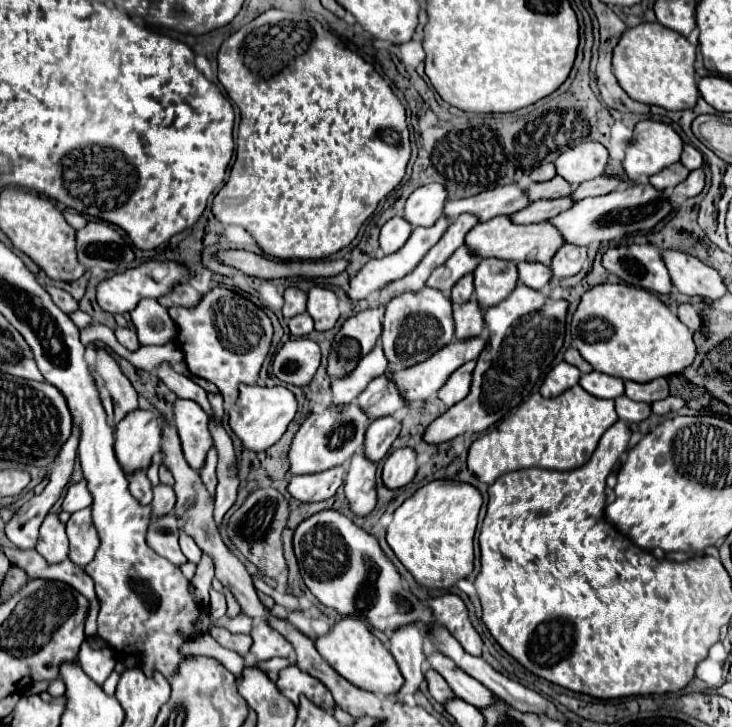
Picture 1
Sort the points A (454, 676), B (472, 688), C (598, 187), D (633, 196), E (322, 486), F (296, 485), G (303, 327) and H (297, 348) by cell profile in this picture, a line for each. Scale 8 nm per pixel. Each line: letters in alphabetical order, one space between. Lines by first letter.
A B
C
D
E F
G
H

